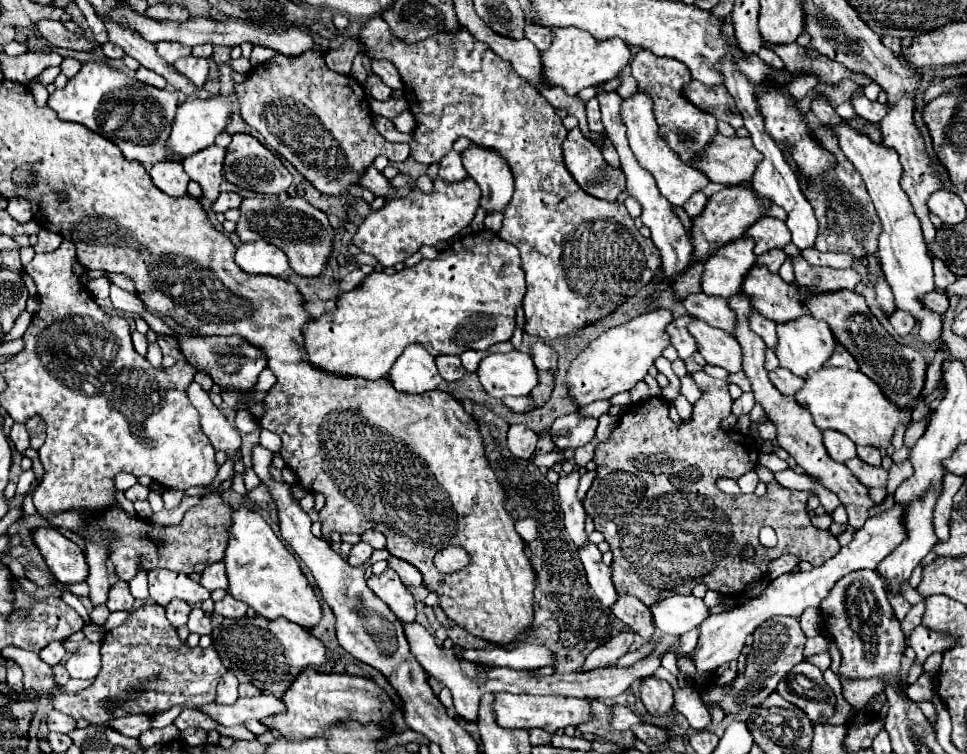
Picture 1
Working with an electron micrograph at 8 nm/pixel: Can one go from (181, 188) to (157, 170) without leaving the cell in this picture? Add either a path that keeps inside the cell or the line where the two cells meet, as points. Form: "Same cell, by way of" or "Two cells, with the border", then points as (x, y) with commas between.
Same cell, by way of (167, 186)

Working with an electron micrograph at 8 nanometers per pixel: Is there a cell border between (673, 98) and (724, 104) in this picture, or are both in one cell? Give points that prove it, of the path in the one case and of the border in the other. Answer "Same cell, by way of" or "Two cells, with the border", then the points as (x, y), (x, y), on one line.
Two cells, with the border (694, 79), (684, 87), (684, 95), (699, 110), (712, 114), (718, 121)

